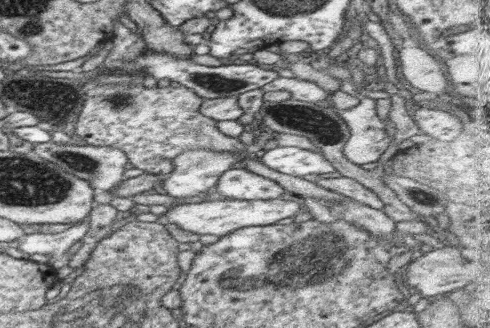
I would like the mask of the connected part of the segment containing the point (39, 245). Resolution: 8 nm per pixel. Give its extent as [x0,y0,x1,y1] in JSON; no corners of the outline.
[18,219,89,270]

